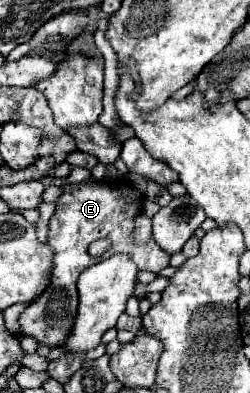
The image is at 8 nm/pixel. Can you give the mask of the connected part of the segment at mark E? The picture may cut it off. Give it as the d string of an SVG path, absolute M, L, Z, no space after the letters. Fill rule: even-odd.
M86 179L82 183L66 183L62 185L62 195L56 199L56 213L50 219L50 233L48 245L54 251L54 267L52 279L46 291L22 313L20 317L20 333L34 335L36 341L46 343L50 347L58 347L64 343L66 335L70 333L78 309L78 293L76 281L78 275L116 253L126 253L134 259L140 271L158 273L160 269L168 267L170 257L158 249L158 243L150 239L144 245L134 243L134 219L142 213L144 195L136 187L118 181L96 181ZM96 239L112 239L112 247L102 257L92 257L88 253L88 245Z

